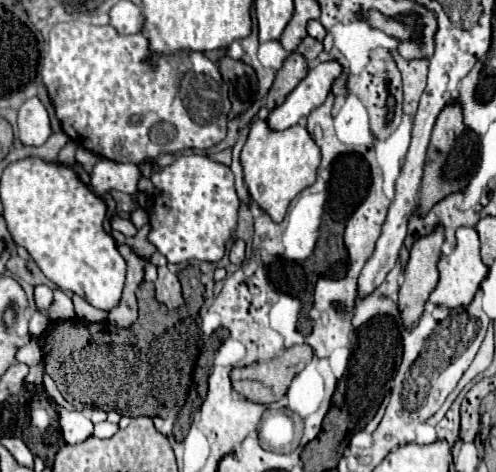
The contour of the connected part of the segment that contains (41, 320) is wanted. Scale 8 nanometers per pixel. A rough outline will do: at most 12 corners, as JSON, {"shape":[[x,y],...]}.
{"shape":[[34,312],[30,334],[40,336],[50,320],[42,312]]}

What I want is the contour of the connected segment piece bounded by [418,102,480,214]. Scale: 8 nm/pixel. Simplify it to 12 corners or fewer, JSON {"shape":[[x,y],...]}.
{"shape":[[446,106],[432,130],[420,214],[468,186],[480,138]]}

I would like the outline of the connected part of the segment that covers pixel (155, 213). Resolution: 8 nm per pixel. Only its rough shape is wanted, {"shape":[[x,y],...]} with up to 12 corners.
{"shape":[[204,154],[152,172],[150,244],[218,262],[240,208]]}

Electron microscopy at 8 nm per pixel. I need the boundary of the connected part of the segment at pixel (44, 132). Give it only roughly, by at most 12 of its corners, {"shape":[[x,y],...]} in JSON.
{"shape":[[34,96],[18,110],[18,138],[40,146],[50,120]]}

